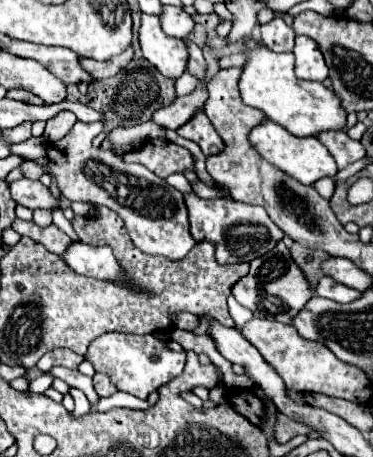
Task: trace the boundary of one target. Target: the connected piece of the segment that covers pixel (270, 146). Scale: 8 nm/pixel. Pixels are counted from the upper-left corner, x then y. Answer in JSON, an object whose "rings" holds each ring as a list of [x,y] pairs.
{"rings":[[[261,121],[255,129],[251,129],[249,141],[257,149],[257,153],[263,159],[267,159],[275,169],[287,173],[293,179],[299,179],[299,183],[303,183],[303,185],[313,185],[317,179],[321,179],[325,175],[335,177],[335,173],[337,173],[337,165],[335,165],[333,157],[329,155],[325,145],[319,143],[317,137],[295,137],[273,121]]]}

